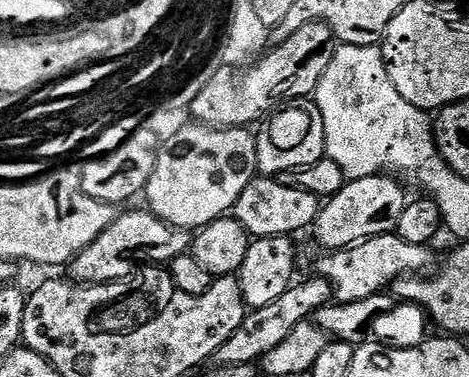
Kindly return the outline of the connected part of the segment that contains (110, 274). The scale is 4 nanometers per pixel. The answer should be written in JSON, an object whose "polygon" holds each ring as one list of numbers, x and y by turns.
{"polygon":[[147,209,124,211,117,214,110,224,70,264,71,278,78,283,113,283,129,279,137,271,153,265,171,265,176,257,192,250,193,232,187,227,175,227]]}

